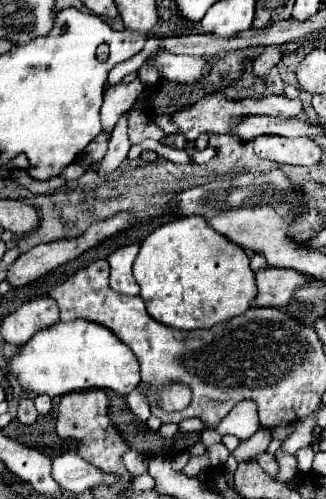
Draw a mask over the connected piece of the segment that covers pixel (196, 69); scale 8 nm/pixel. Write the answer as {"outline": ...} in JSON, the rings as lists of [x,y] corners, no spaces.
{"outline":[[[157,52],[155,64],[161,70],[161,78],[179,82],[179,84],[191,84],[201,80],[207,70],[207,58],[205,56],[175,56],[169,52]]]}

